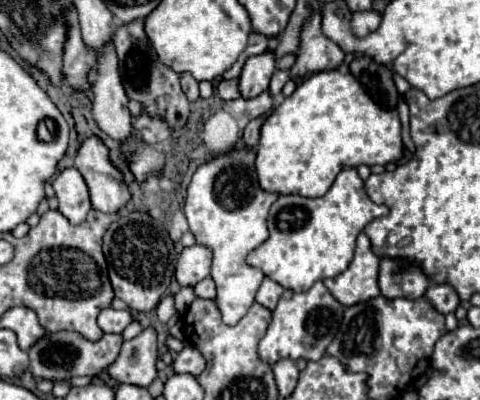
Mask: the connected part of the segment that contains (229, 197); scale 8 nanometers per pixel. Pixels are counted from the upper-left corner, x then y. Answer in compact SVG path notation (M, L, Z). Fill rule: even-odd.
M242 143L228 153L208 159L196 169L188 185L188 197L184 205L184 213L196 243L212 247L214 251L210 275L216 281L216 301L226 325L236 325L248 313L264 279L264 273L258 267L248 265L246 257L252 249L268 239L266 217L272 203L278 199L278 193L268 193L260 187L258 175L254 193L254 161L256 149L248 149Z

